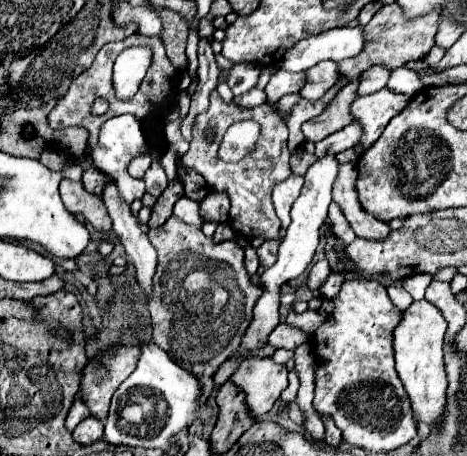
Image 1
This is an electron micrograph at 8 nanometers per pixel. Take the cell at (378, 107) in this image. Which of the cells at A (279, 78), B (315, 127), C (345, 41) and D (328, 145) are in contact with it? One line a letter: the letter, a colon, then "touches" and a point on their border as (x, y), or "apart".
A: apart
B: touches (350, 109)
C: apart
D: touches (362, 132)

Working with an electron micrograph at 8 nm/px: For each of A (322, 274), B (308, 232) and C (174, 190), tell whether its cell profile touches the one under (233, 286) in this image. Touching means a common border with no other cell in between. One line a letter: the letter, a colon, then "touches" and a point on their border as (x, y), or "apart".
A: apart
B: touches (252, 318)
C: touches (161, 224)

